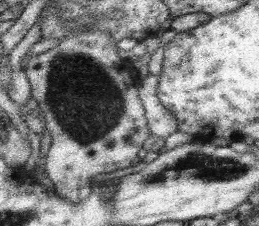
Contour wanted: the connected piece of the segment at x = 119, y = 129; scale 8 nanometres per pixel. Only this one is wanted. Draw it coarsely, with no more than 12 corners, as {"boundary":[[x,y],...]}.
{"boundary":[[106,29],[28,59],[59,198],[142,165],[139,75]]}

